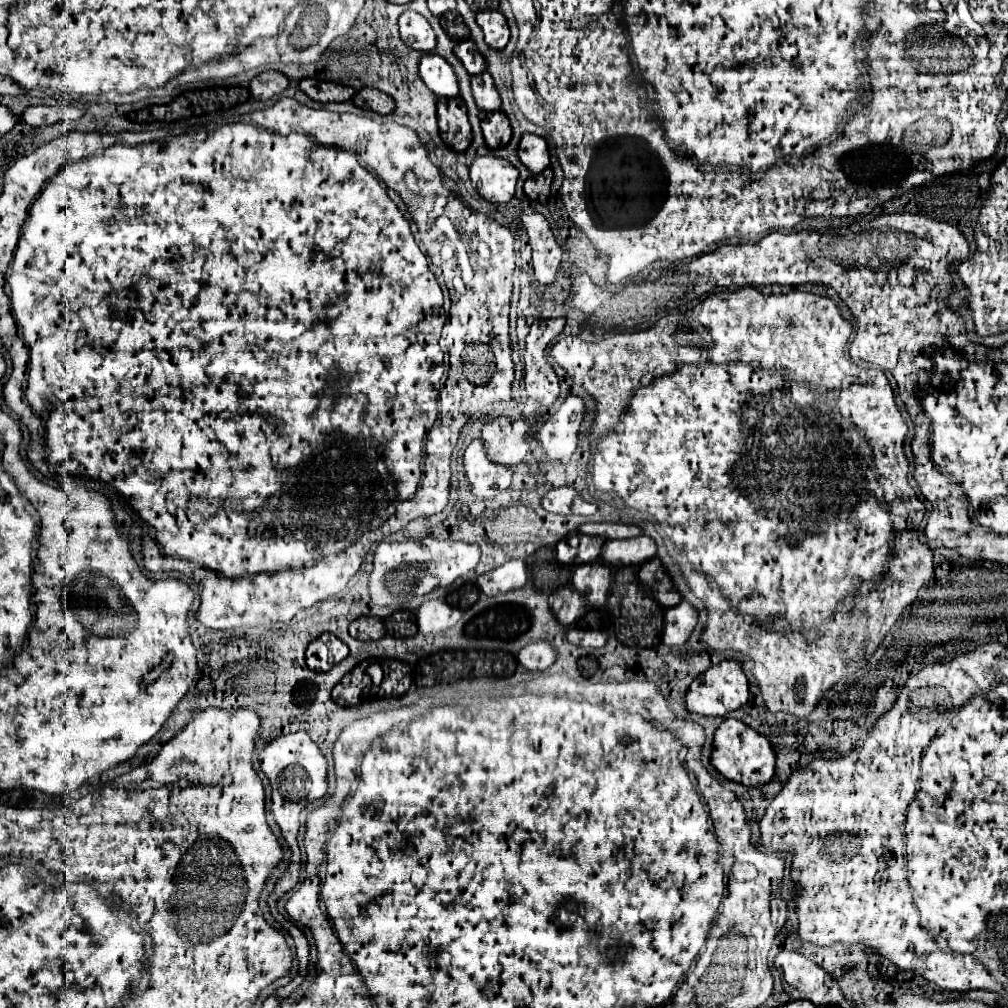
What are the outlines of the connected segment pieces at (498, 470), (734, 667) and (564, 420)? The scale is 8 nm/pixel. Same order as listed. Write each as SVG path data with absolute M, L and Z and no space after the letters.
M473 440L463 456L463 468L469 478L471 494L479 500L495 498L499 492L507 490L511 484L511 470L495 466L483 452L483 442Z
M725 660L725 662L711 666L709 670L699 674L691 682L691 686L687 688L687 694L685 694L685 708L687 708L687 712L697 712L703 716L727 716L729 712L743 706L747 702L747 698L749 698L749 686L747 686L745 674L741 670L741 664L737 664L733 660Z
M569 396L533 436L549 460L569 458L577 448L577 434L581 422L583 400L579 396Z

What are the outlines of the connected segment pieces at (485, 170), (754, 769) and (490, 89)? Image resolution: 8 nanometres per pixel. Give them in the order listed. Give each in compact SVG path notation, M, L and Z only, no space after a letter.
M483 156L471 164L469 172L473 186L487 202L507 204L513 198L519 172L507 160L495 156Z
M737 718L725 720L715 736L713 736L713 752L711 752L711 764L727 778L745 786L763 786L771 780L775 772L775 754L767 738L757 734L753 728L745 726Z
M483 72L471 78L471 90L473 90L473 98L477 108L481 110L499 110L501 106L501 98L493 86L493 78L491 74Z

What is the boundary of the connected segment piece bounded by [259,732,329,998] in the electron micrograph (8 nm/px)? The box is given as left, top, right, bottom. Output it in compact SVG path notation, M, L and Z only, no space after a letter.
M295 732L295 734L287 734L287 736L279 736L275 738L273 742L269 742L261 752L259 752L259 762L261 762L261 770L267 774L269 782L271 782L271 788L273 788L273 794L271 794L271 804L273 804L273 818L275 822L279 824L279 828L283 830L283 836L285 836L285 842L289 844L293 856L291 856L291 866L287 868L285 876L281 876L281 880L277 882L275 886L275 892L271 894L269 898L269 908L271 908L271 914L281 922L281 926L293 936L295 940L295 948L297 948L297 958L299 958L299 974L295 980L291 980L287 986L279 988L277 990L277 996L281 998L289 998L289 994L299 988L305 978L307 978L307 966L309 966L309 950L311 950L311 944L305 936L305 932L301 928L297 928L295 924L291 924L287 918L283 918L283 914L277 910L277 902L289 892L293 890L298 883L300 876L300 868L302 864L301 852L299 846L297 846L297 834L299 834L299 814L301 810L305 810L311 802L315 800L321 800L325 798L327 794L327 760L325 756L321 754L321 750L317 748L317 744L309 738L307 732Z

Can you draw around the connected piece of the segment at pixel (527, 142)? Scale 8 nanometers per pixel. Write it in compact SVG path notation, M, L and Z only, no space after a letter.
M527 132L523 134L519 148L517 148L517 156L531 174L539 174L541 170L545 170L549 166L547 142L545 142L545 138L541 138L537 134L527 134Z

